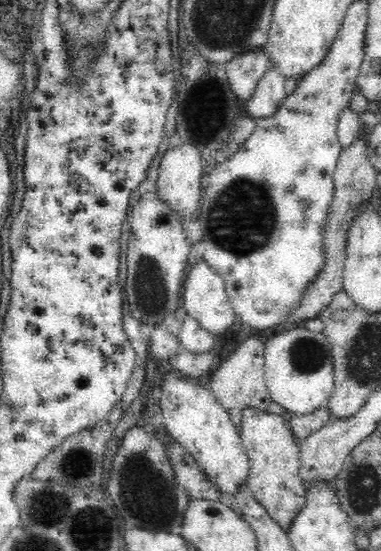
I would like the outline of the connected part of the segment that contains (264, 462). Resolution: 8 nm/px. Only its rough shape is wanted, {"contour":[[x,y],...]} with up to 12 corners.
{"contour":[[245,408],[248,490],[289,535],[306,504],[299,443],[281,415]]}

